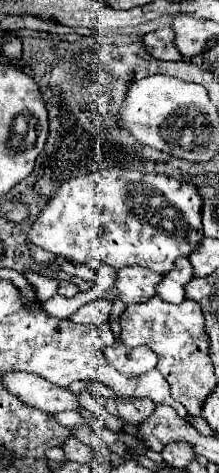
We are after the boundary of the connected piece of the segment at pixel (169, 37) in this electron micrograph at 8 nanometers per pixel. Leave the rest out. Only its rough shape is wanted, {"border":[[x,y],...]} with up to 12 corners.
{"border":[[172,28],[142,36],[158,60],[184,60],[174,46]]}

